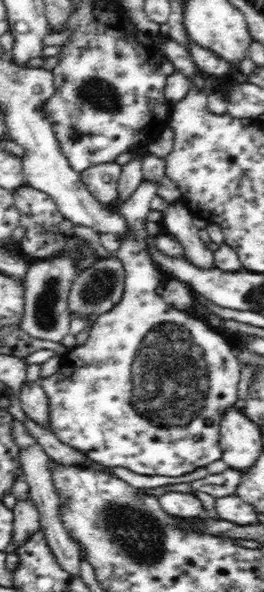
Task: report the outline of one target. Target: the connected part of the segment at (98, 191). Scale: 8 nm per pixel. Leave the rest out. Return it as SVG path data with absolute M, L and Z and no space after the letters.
M117 162L100 163L80 173L88 191L102 204L111 205L117 198L117 183L122 166Z

